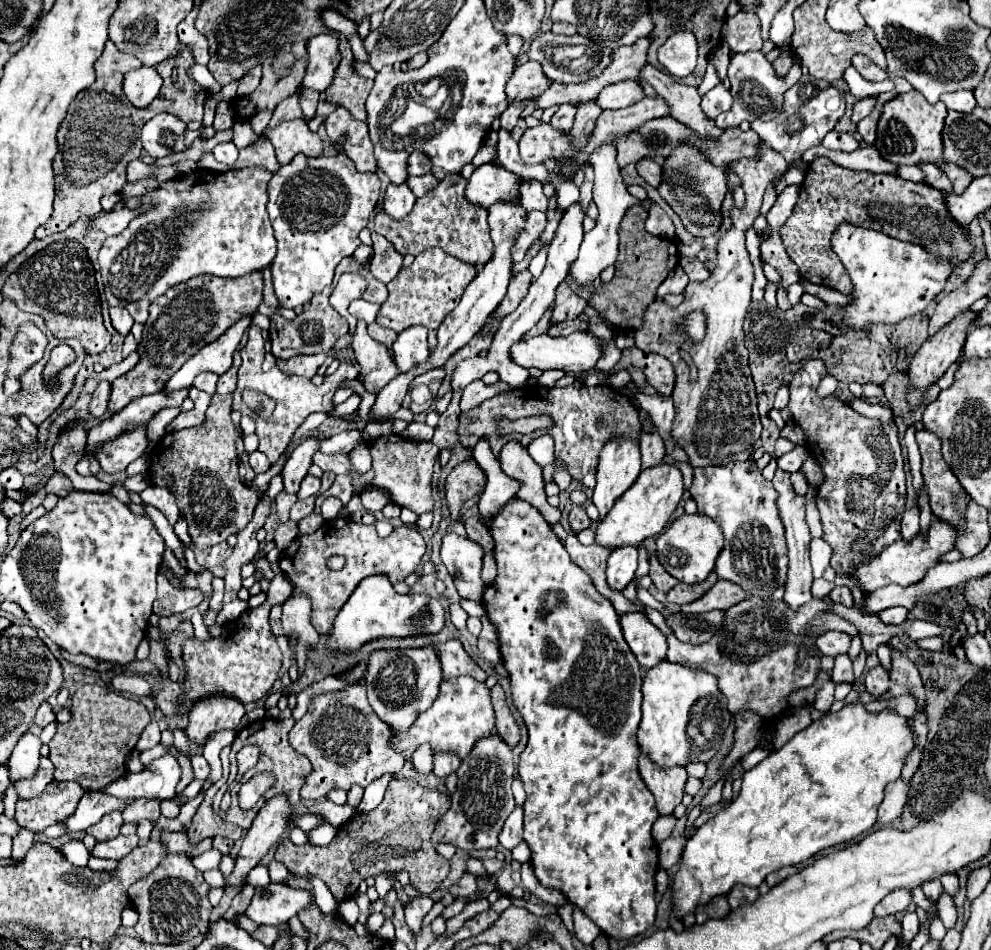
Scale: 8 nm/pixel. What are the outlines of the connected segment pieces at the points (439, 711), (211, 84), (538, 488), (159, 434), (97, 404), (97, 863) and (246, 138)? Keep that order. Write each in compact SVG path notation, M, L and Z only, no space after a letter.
M457 676L453 680L441 682L439 696L433 702L431 710L419 712L411 728L403 732L393 730L395 734L391 738L391 746L405 760L411 760L413 752L427 742L431 744L433 752L453 752L459 758L465 758L481 738L491 736L493 728L495 728L495 712L489 700L489 688L485 688L483 682L471 680L469 676Z
M195 64L193 68L191 68L191 74L193 74L193 78L205 88L205 90L209 90L211 94L217 94L219 90L221 90L221 86L219 86L219 82L211 76L211 72L205 68L205 66L201 66L201 64Z
M517 440L507 442L501 448L497 460L501 464L501 470L507 476L523 482L521 490L517 492L517 498L527 500L531 506L535 506L549 524L557 524L561 520L561 512L559 512L559 508L553 508L547 504L547 496L543 492L545 482L543 482L541 466L527 454L527 450L521 446L521 442L517 442Z
M180 407L165 408L158 412L151 422L149 422L149 428L147 431L148 438L154 443L161 442L161 438L166 434L166 425L180 412Z
M101 382L97 386L97 390L93 392L93 400L91 400L91 414L95 418L103 416L109 404L109 396L111 396L111 382Z
M90 856L87 866L92 870L107 870L111 872L113 868L117 868L118 862L115 860L102 859L94 856Z
M235 122L235 126L233 126L233 142L237 144L237 148L245 148L245 146L249 146L249 144L253 144L257 138L259 138L259 136L253 134L249 122L247 122L247 124L239 124L239 122Z

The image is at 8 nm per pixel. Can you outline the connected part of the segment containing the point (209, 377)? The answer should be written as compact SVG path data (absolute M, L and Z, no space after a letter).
M203 372L203 374L199 374L199 376L195 378L193 386L199 388L199 390L203 390L203 392L207 392L207 394L215 394L217 374L213 374L213 372Z

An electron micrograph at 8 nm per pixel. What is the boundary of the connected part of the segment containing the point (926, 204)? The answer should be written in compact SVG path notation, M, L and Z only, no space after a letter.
M823 156L809 164L793 214L781 226L781 238L789 258L799 266L803 280L813 284L829 282L829 288L849 294L851 280L829 246L831 232L843 220L851 220L863 228L879 230L897 240L919 242L929 252L939 252L939 256L955 256L955 264L967 260L973 250L969 236L955 228L955 222L951 216L947 216L941 198L943 194L927 184L915 184L893 174L847 170Z

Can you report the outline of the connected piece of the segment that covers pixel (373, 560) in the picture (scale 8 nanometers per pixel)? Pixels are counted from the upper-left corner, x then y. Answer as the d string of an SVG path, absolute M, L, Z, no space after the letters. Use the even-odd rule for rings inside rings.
M335 518L325 522L317 532L295 538L291 546L281 552L279 564L293 582L295 592L305 592L311 596L311 624L319 634L325 634L333 628L337 612L343 608L343 604L349 600L351 592L363 578L371 574L387 574L391 582L403 580L407 574L417 570L423 554L425 540L413 526L397 526L387 538L379 538L375 526L357 524L347 518ZM335 554L345 556L345 566L337 572L327 568L329 558Z

